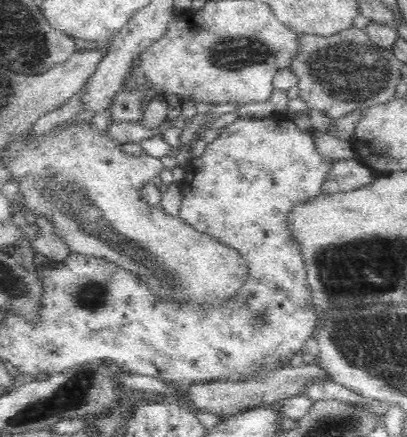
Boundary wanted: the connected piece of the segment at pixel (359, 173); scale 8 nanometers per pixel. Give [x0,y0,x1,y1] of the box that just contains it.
[324,160,384,194]

